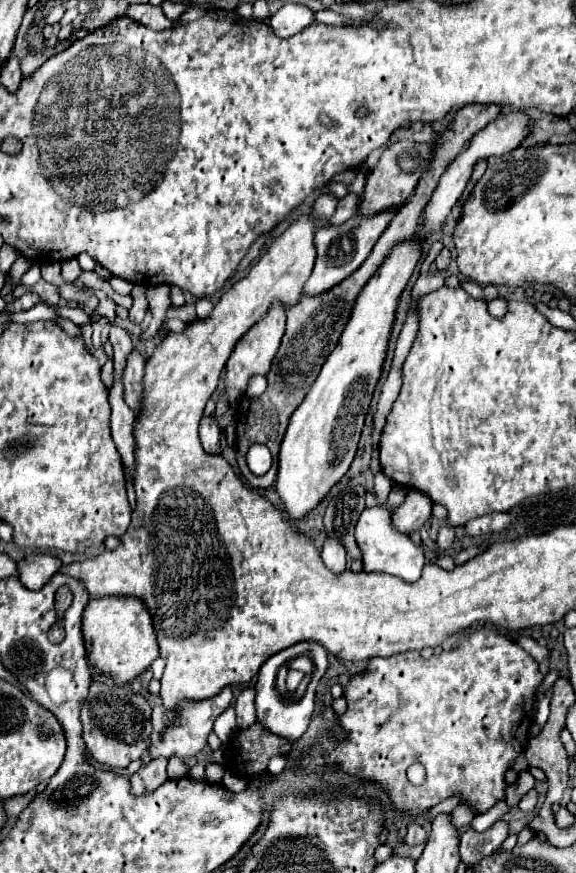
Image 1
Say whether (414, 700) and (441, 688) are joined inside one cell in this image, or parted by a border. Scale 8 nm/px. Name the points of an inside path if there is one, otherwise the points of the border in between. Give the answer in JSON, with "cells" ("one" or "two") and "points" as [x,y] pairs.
{"cells":"one","points":[[427,695]]}

